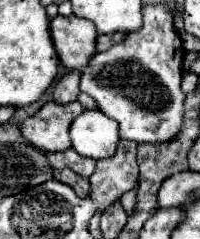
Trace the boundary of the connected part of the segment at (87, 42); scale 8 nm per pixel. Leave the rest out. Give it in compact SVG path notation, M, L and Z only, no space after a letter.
M54 17L50 31L60 57L60 63L68 71L84 71L90 57L96 55L98 29L94 23L80 17Z

